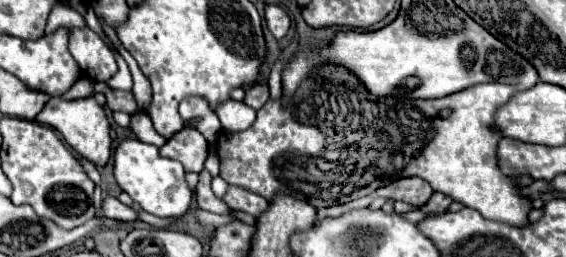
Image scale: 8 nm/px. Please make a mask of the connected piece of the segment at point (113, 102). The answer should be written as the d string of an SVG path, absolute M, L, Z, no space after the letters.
M95 82L94 91L90 96L96 93L103 93L108 100L108 108L112 112L128 112L128 114L136 114L136 100L132 96L132 92L122 92L122 90L112 90L108 84L103 82Z

